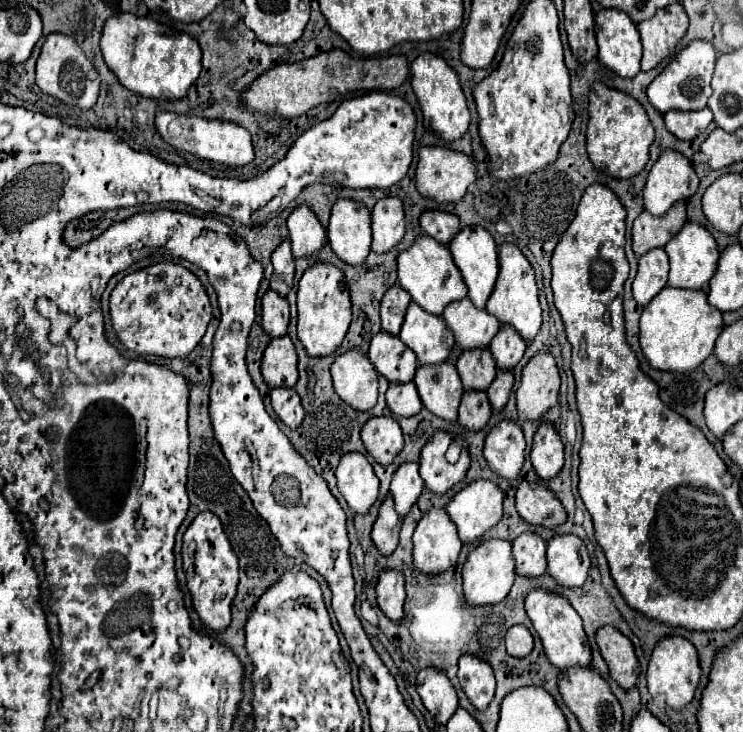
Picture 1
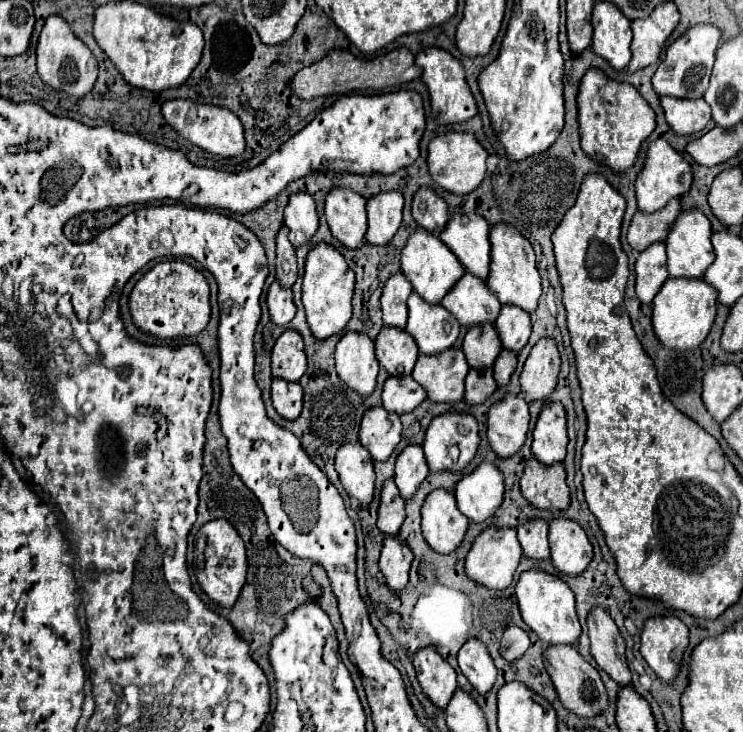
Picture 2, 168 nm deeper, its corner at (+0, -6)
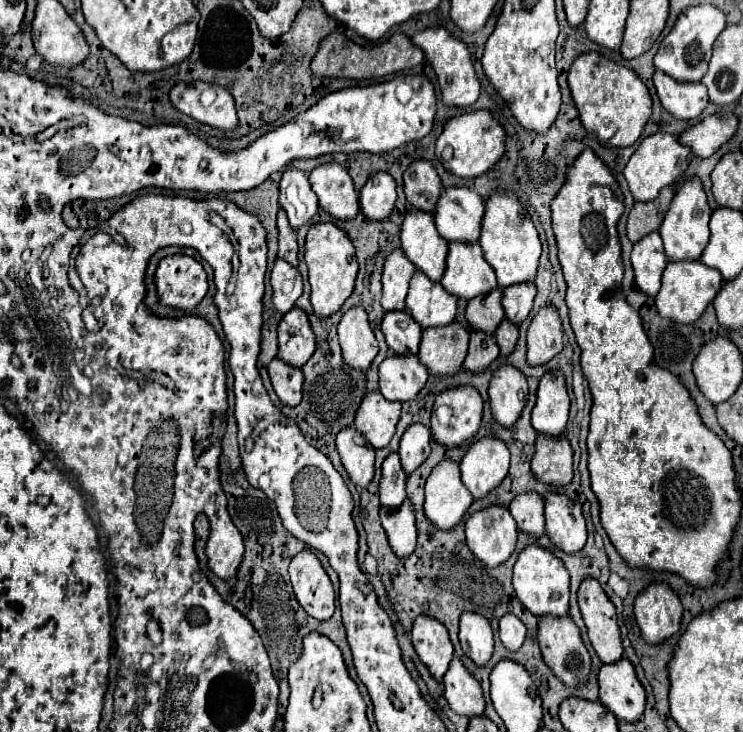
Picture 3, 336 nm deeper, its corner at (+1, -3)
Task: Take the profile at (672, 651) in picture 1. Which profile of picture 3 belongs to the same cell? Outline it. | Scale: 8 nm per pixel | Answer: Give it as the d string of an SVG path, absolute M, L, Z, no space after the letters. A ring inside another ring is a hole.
M651 583L637 595L633 607L645 641L661 643L679 631L683 605L667 583Z

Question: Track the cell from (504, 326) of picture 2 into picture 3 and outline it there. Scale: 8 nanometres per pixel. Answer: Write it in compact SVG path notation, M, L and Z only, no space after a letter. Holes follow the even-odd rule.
M517 283L517 287L505 287L503 289L503 307L505 307L505 317L517 325L525 321L533 307L537 287L535 283Z

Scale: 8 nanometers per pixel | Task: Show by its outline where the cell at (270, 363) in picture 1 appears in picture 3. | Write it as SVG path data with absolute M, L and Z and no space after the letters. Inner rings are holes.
M299 307L287 311L279 323L279 353L277 357L293 367L303 367L315 351L315 335L311 323Z

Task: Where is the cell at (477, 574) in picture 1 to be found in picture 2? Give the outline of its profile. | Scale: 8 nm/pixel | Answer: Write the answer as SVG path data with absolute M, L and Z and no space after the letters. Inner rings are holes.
M486 528L482 534L476 536L468 556L466 556L466 574L480 582L480 586L486 586L488 590L506 590L506 586L512 584L514 572L520 564L522 548L516 540L516 530L512 528Z

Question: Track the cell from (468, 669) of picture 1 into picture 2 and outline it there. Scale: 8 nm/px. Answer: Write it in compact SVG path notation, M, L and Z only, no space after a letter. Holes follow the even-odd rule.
M468 640L458 652L458 666L474 690L484 696L494 688L496 666L480 640Z

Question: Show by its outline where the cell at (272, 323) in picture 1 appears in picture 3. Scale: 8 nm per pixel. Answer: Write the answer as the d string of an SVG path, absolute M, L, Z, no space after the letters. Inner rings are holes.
M283 259L275 261L275 267L271 271L271 285L273 285L273 305L281 313L293 309L295 301L303 293L303 277L299 269L285 263Z

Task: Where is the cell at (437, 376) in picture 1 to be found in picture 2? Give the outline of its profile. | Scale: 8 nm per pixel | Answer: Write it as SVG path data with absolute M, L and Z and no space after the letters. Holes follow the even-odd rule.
M450 348L438 356L420 354L412 378L426 390L430 402L456 404L464 396L464 378L468 370L462 350Z

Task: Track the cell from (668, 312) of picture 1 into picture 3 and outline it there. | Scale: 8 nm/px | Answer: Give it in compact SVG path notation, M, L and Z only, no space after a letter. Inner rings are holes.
M697 259L697 263L667 263L663 271L661 289L655 297L655 305L661 317L669 317L677 323L693 323L701 317L705 307L713 301L717 291L721 289L723 279L719 271L713 271L713 267L705 267Z

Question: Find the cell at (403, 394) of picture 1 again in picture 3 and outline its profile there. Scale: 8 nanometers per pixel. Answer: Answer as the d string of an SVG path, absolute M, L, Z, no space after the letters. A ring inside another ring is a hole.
M391 355L379 365L379 391L389 401L415 399L423 389L429 371L417 355Z

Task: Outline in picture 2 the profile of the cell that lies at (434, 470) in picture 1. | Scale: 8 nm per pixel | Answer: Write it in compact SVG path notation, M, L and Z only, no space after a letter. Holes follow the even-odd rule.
M448 412L434 418L426 430L426 440L422 444L428 470L438 472L448 468L450 472L462 472L474 458L478 442L478 422L472 416ZM452 444L460 446L460 458L456 466L446 466L446 452Z

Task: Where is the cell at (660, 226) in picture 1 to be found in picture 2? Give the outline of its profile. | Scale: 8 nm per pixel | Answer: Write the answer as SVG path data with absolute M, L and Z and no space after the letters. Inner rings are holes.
M674 198L666 204L666 208L654 212L654 214L642 214L636 212L628 230L628 244L638 250L644 252L650 244L654 242L664 242L672 224L676 222L676 218L680 216L682 206L680 200Z

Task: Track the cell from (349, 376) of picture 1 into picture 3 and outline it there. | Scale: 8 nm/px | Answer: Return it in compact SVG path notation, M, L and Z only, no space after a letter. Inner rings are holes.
M353 307L345 311L339 321L337 333L345 363L353 365L355 369L367 369L379 351L367 311L363 307Z

